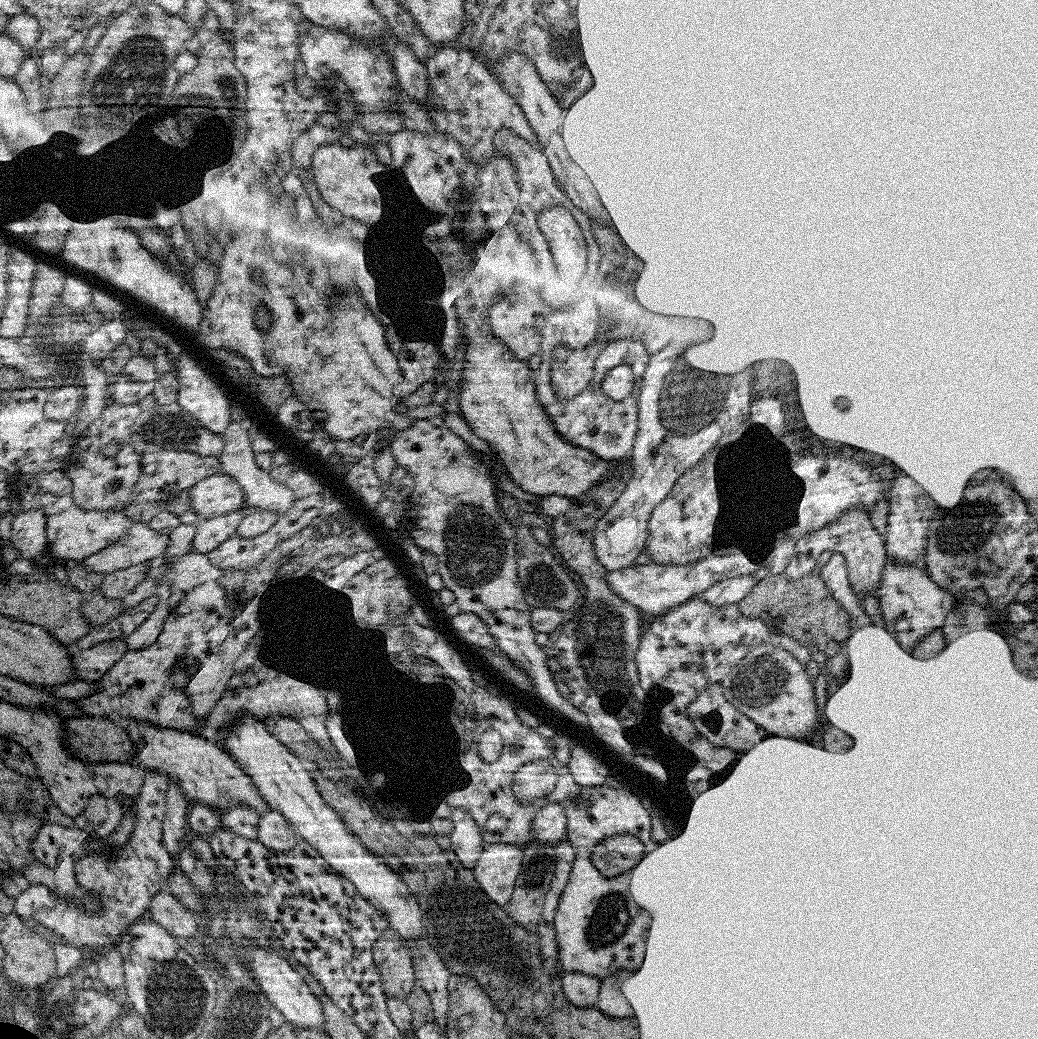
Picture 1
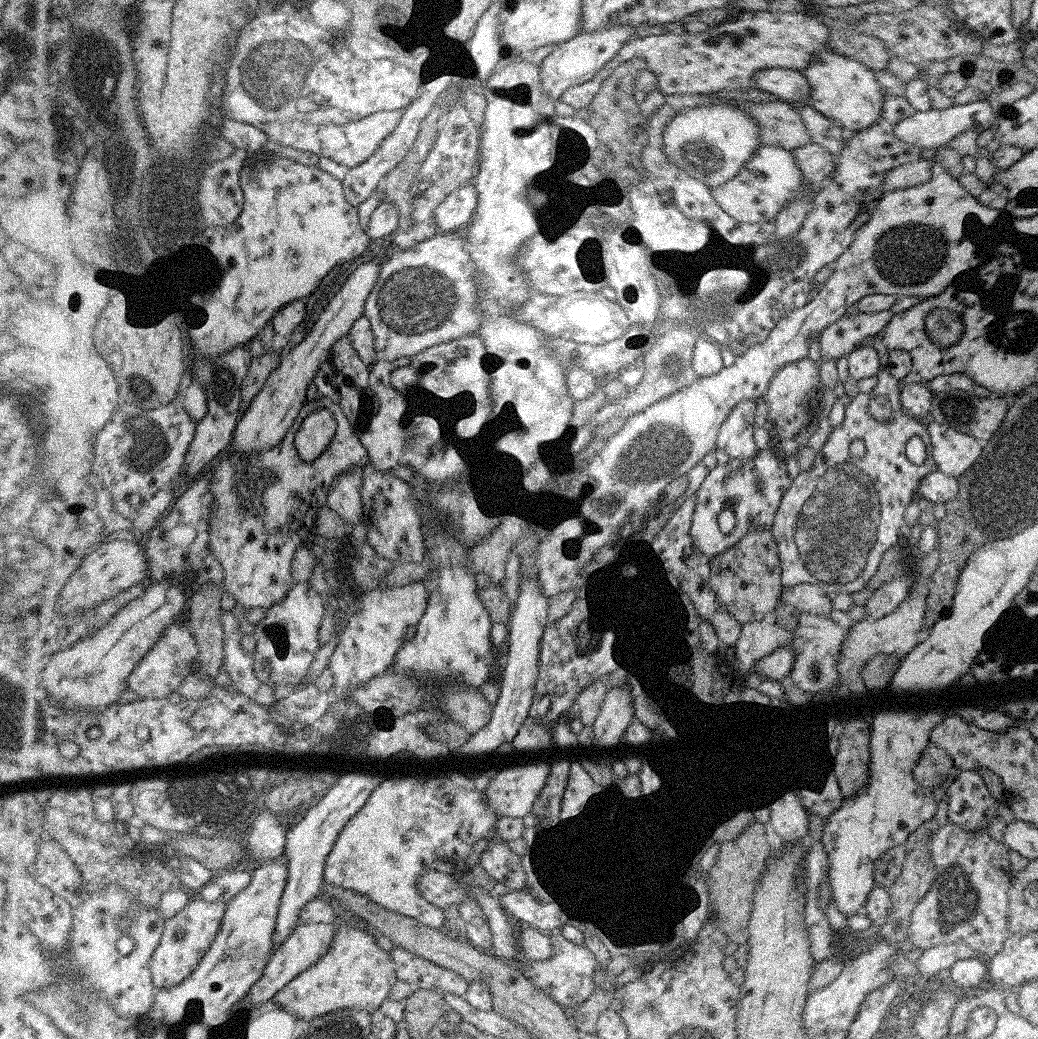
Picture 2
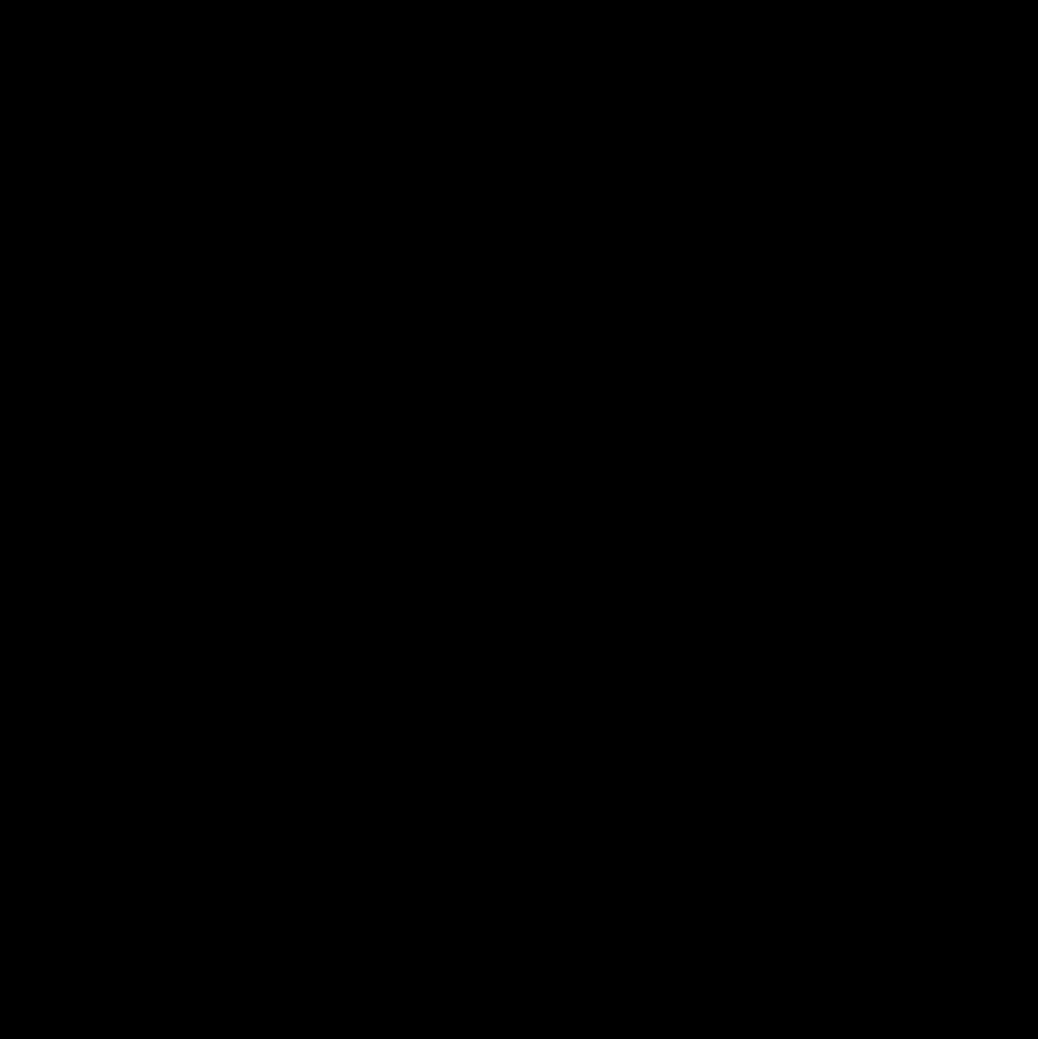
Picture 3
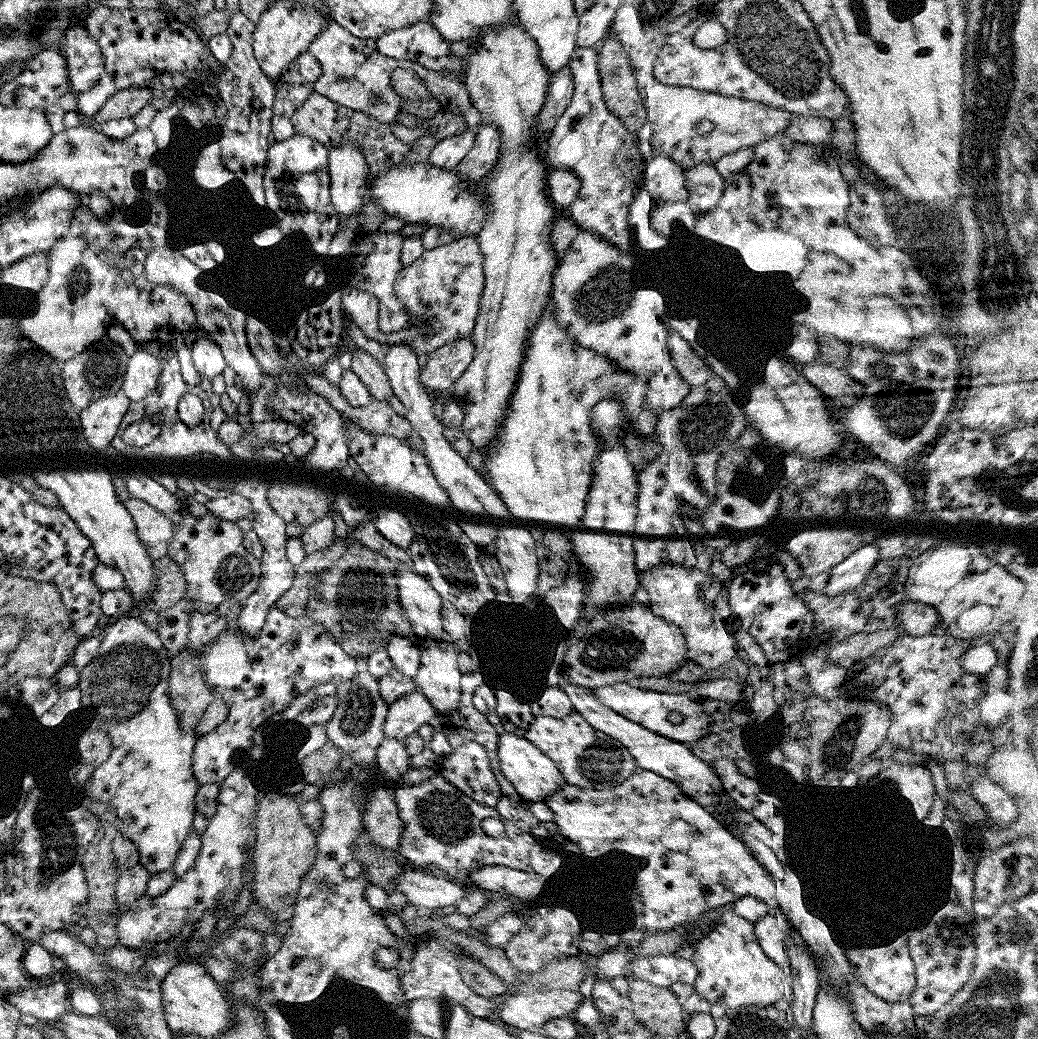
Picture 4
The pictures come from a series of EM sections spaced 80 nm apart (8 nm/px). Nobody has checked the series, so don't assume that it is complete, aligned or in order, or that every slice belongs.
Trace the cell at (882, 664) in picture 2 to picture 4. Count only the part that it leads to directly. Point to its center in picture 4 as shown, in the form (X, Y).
(170, 588)

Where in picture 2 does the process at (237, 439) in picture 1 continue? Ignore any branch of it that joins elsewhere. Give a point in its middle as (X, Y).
(618, 710)

